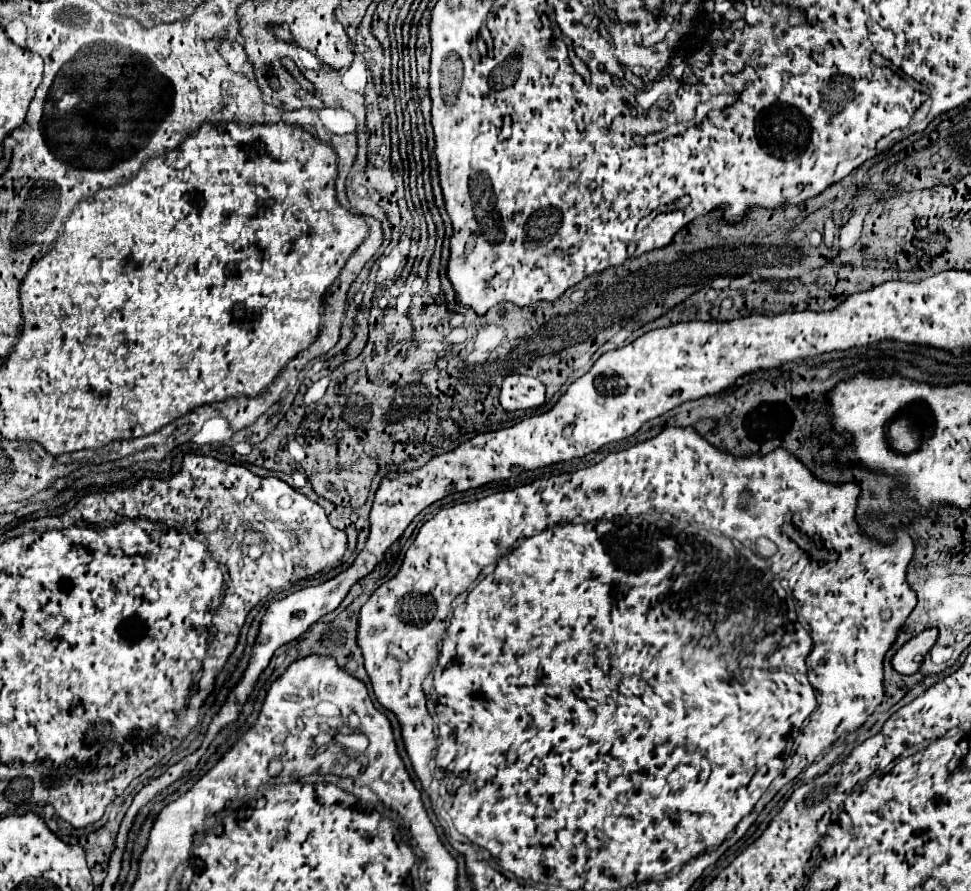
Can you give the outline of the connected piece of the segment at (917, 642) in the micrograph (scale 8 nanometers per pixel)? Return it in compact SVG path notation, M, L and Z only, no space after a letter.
M928 628L924 632L920 632L918 636L914 636L912 640L908 640L894 656L892 656L892 668L900 674L914 674L918 672L918 668L922 666L926 654L930 652L930 648L934 646L938 638L938 630L936 628Z

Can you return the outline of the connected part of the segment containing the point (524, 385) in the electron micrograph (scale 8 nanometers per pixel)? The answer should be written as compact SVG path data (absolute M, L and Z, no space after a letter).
M510 374L504 378L502 392L500 392L500 404L504 410L526 410L526 408L538 408L544 404L546 388L540 380L522 374Z

